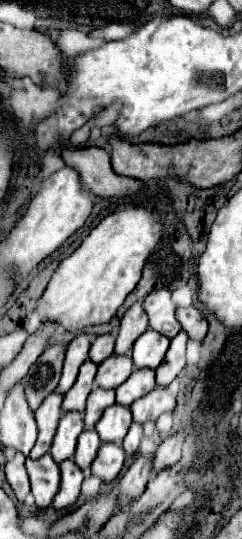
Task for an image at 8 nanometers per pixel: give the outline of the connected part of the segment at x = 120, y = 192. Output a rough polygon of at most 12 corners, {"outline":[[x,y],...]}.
{"outline":[[62,146],[62,160],[102,198],[142,188],[118,176],[110,154],[96,146]]}

